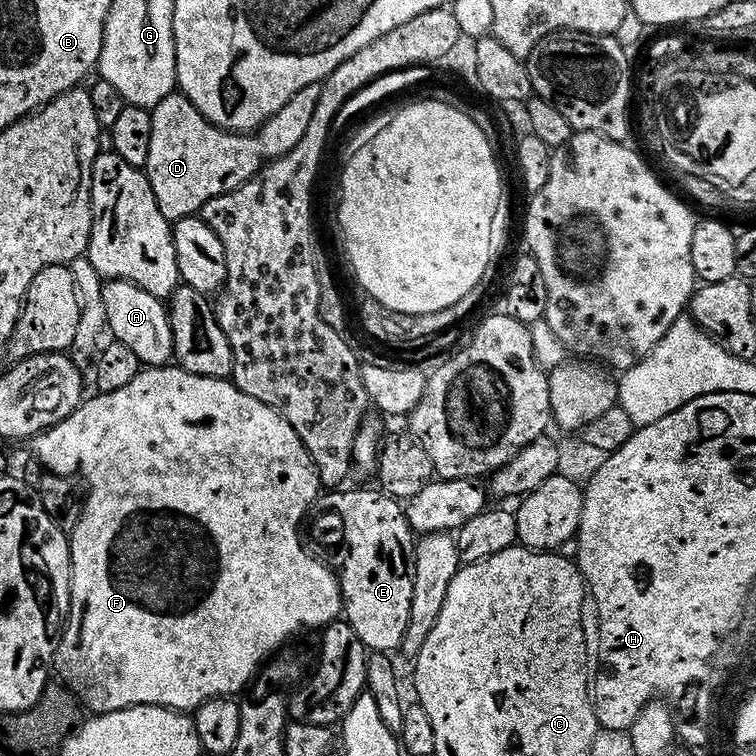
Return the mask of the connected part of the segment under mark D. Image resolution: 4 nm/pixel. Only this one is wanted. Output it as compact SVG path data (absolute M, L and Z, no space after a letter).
M312 89L302 90L263 125L254 138L229 134L208 123L183 94L170 95L157 108L151 109L152 141L146 175L164 217L169 222L177 222L203 213L211 200L235 192L240 185L253 179L261 171L263 160L276 162L297 151L303 145L300 143L304 135L313 127L308 121L313 99Z

